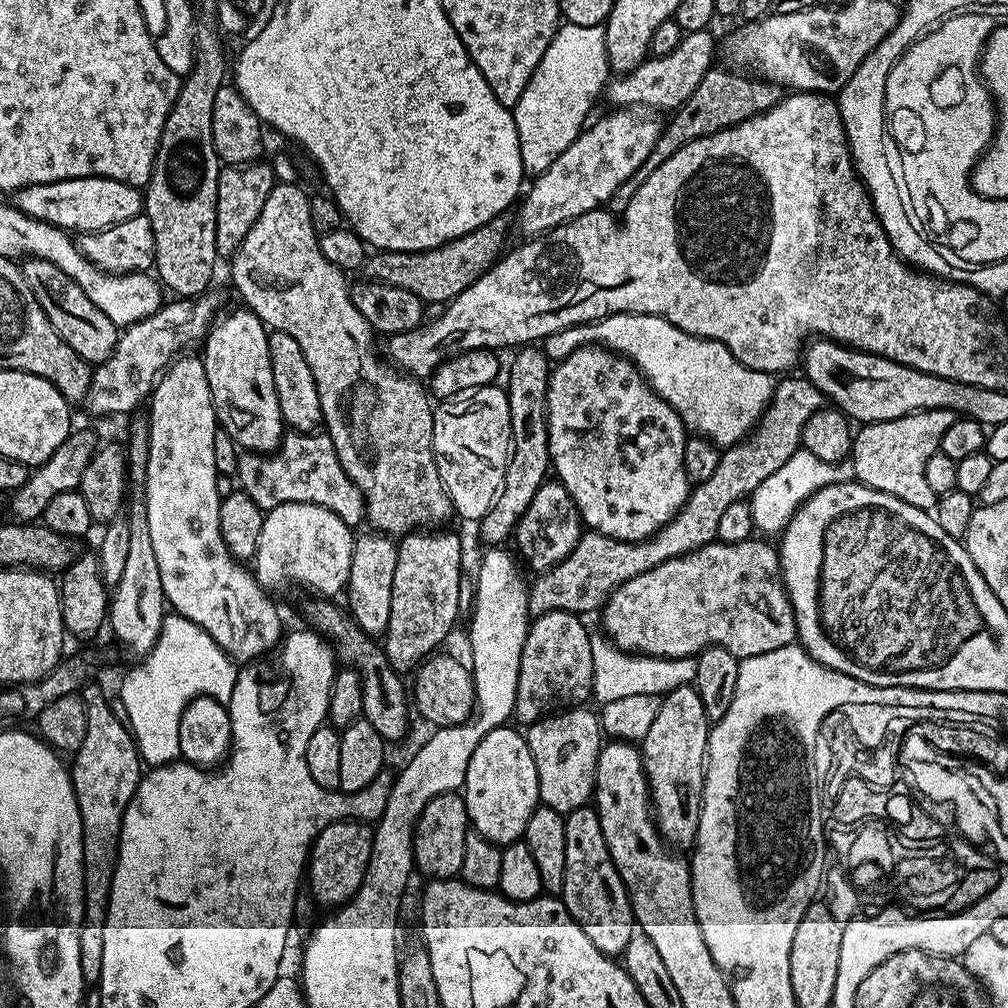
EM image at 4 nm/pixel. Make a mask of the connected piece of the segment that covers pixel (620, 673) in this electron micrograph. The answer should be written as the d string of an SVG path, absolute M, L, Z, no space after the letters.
M598 634L592 636L592 657L594 658L594 678L592 696L600 699L601 705L609 704L618 698L663 697L664 693L681 688L683 684L692 684L696 678L695 659L664 660L660 656L642 656L624 652L611 640Z

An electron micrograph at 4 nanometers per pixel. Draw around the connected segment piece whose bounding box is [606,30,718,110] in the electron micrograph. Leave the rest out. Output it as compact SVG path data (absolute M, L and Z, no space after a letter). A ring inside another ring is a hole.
M711 31L689 32L684 40L674 50L674 54L649 58L638 65L633 72L617 75L607 85L606 100L612 106L644 106L640 104L657 104L660 108L675 110L686 103L690 94L702 82L708 69L713 67L712 55L717 55L718 44L712 41ZM616 80L616 81L615 81Z

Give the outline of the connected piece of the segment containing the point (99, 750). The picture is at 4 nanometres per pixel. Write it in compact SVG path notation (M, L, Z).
M88 686L83 689L84 703L88 705L86 714L86 738L74 754L76 761L71 761L72 785L78 798L78 810L82 814L82 838L84 839L84 924L80 928L80 961L85 985L99 985L102 974L102 938L104 937L104 913L108 910L108 895L112 889L112 879L116 869L116 859L120 849L122 822L128 809L128 803L134 798L140 785L142 761L136 741L125 721L118 715L117 709L104 701L98 689Z

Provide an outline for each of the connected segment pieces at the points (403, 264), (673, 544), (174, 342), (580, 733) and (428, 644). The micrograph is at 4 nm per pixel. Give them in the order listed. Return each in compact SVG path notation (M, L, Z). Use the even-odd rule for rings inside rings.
M500 213L470 234L460 235L428 251L373 251L365 259L362 269L363 279L401 286L404 290L410 290L412 294L418 295L424 303L446 304L460 294L466 286L472 285L501 257L510 228L510 217L509 213Z
M788 374L777 383L772 401L764 410L754 431L743 440L725 447L720 454L718 470L704 484L691 489L688 503L677 512L676 517L647 540L616 540L601 532L585 531L576 548L562 562L558 562L546 573L537 575L528 590L529 613L533 617L544 612L562 610L585 614L603 609L608 597L618 586L630 578L638 578L664 562L679 556L697 552L717 539L718 522L730 506L741 503L756 491L770 474L782 470L794 453L801 451L804 427L815 412L825 407L826 398L803 374ZM785 379L785 380L784 380ZM784 380L784 381L783 381ZM745 495L745 496L744 496Z
M212 295L173 299L173 304L165 303L154 314L150 314L150 318L129 324L123 329L116 337L116 345L110 358L106 358L101 364L93 367L86 407L96 416L116 416L119 412L135 413L139 407L137 405L143 398L145 401L145 398L151 397L152 390L156 387L156 382L164 369L181 354L199 349L208 339L208 329L212 327L221 311L219 298Z
M587 707L570 708L527 725L528 749L538 770L540 804L567 814L585 807L596 791L596 763L602 747L602 720Z
M417 530L399 541L396 553L398 566L394 566L394 590L390 594L390 622L382 635L382 647L390 666L398 673L408 674L452 632L456 615L460 612L460 540L444 530Z

